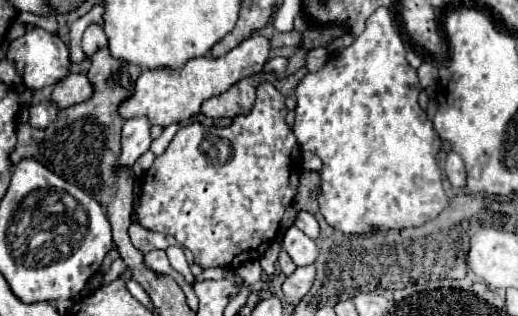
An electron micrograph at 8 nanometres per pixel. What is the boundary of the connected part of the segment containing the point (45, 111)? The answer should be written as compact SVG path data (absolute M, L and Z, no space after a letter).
M39 102L29 106L29 122L35 128L47 128L57 118L57 106L53 102Z

